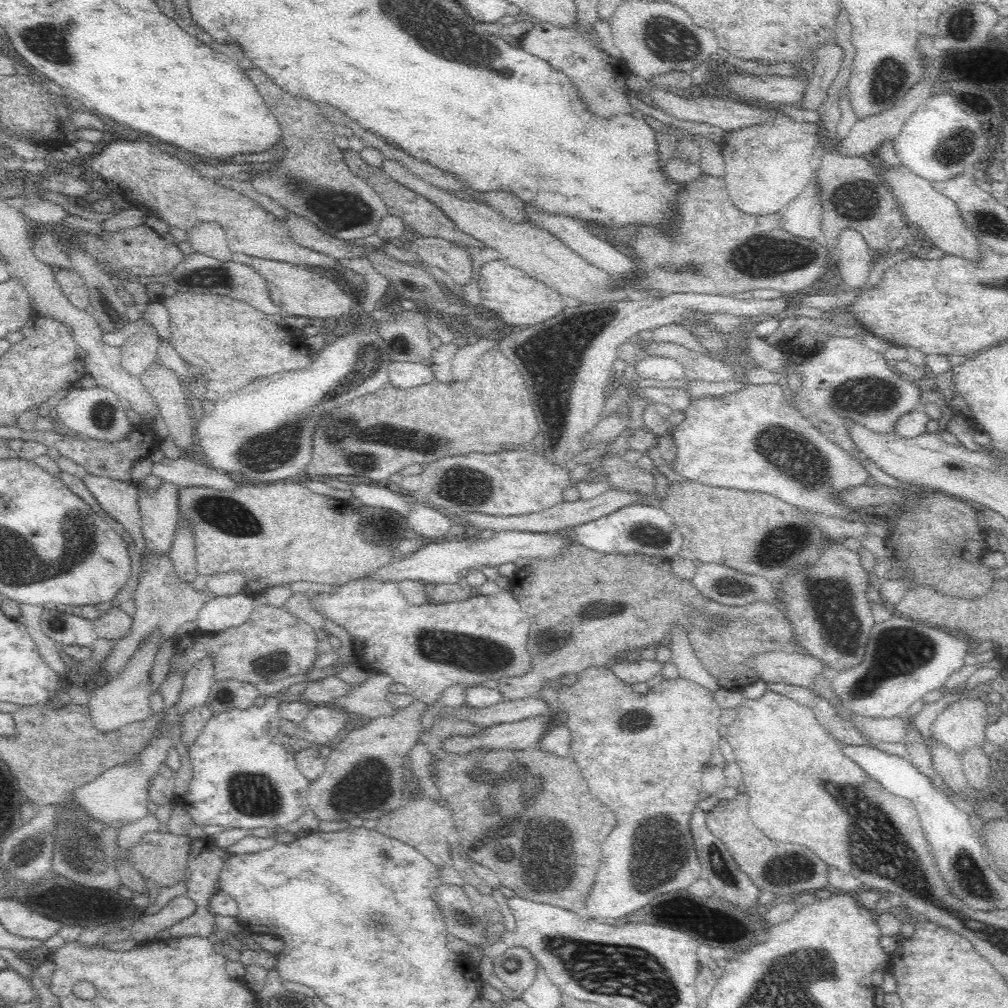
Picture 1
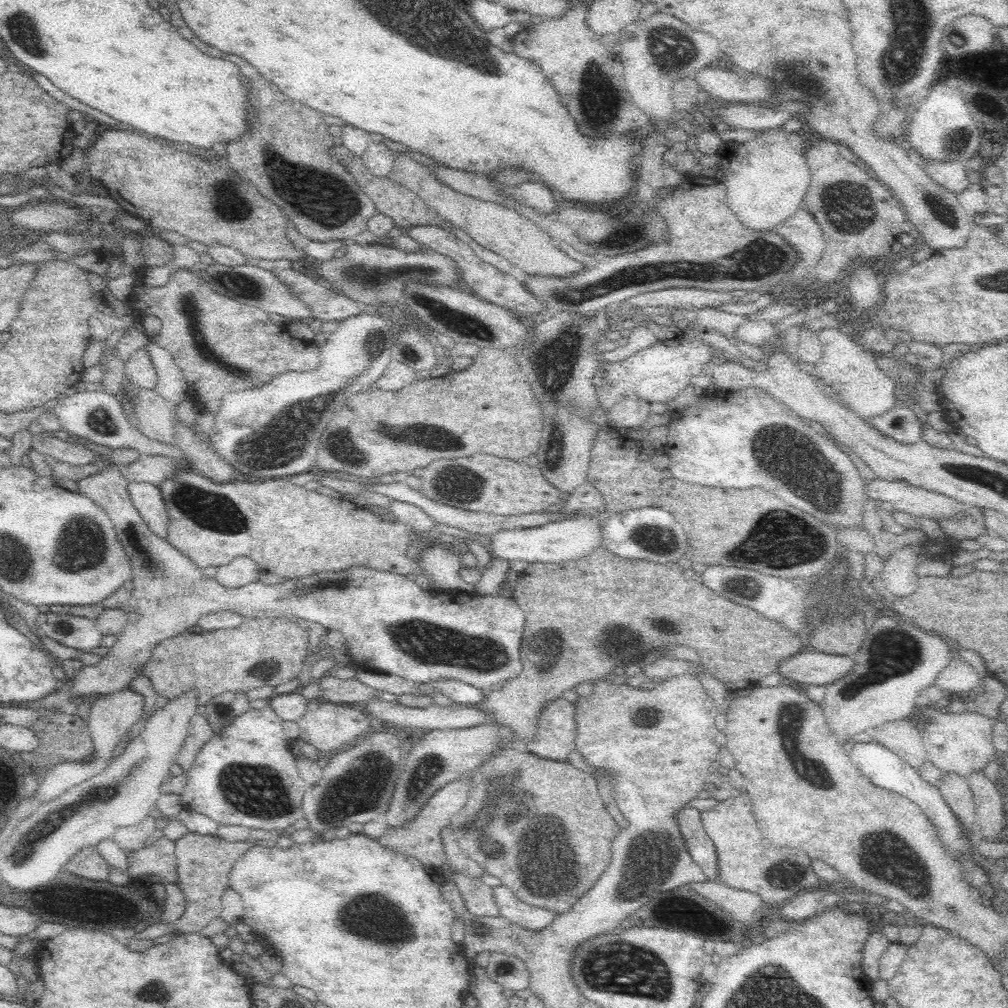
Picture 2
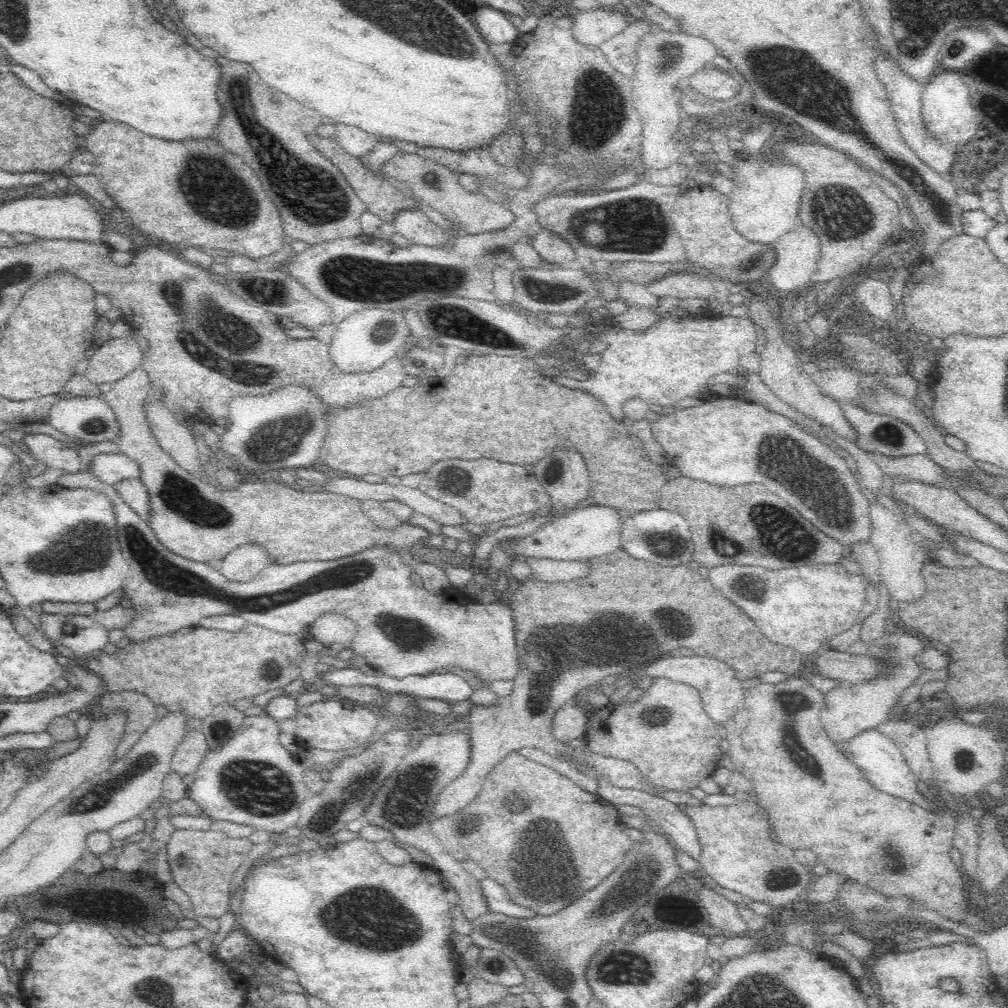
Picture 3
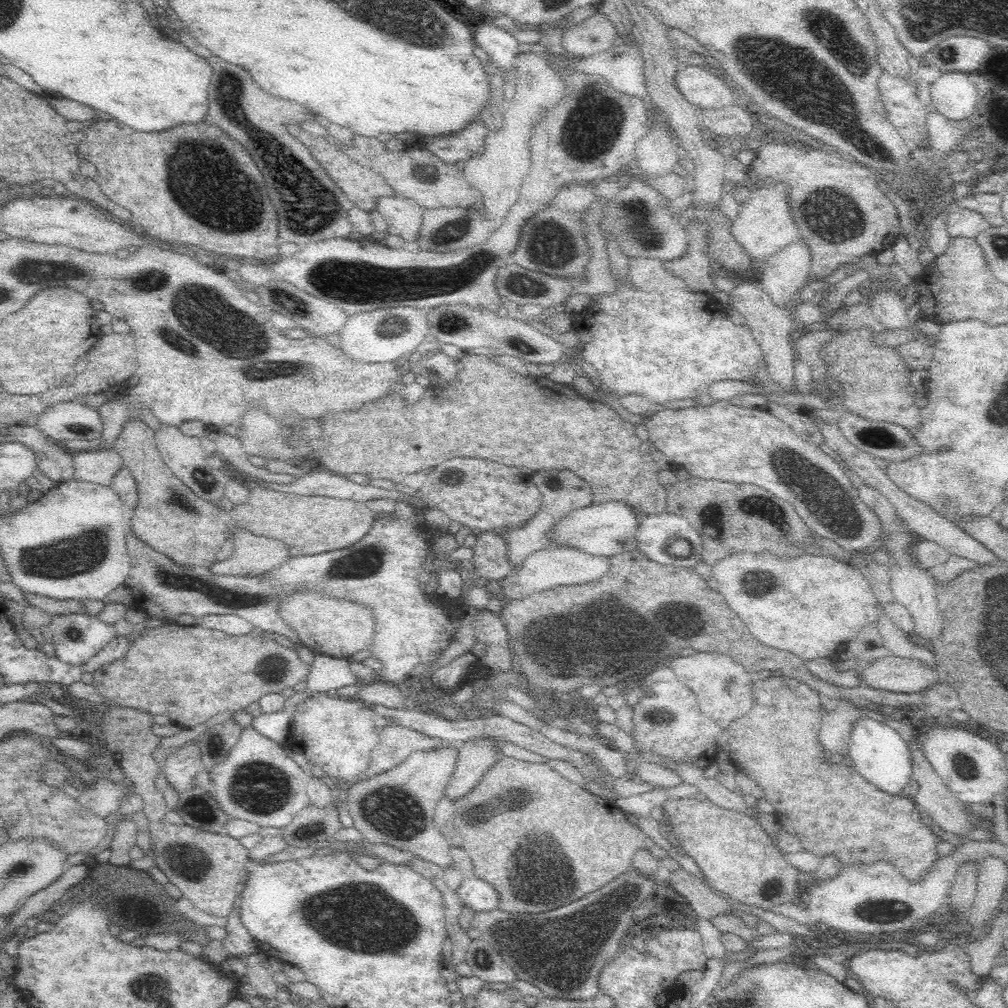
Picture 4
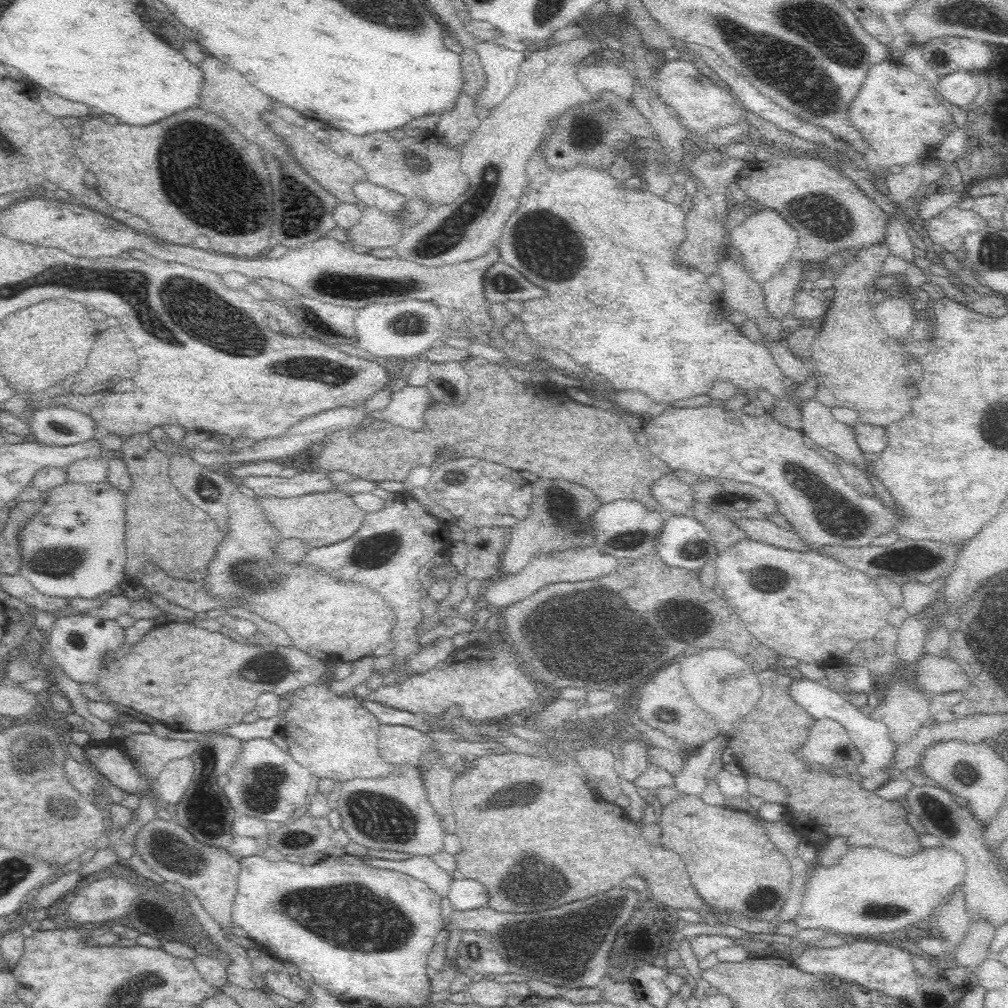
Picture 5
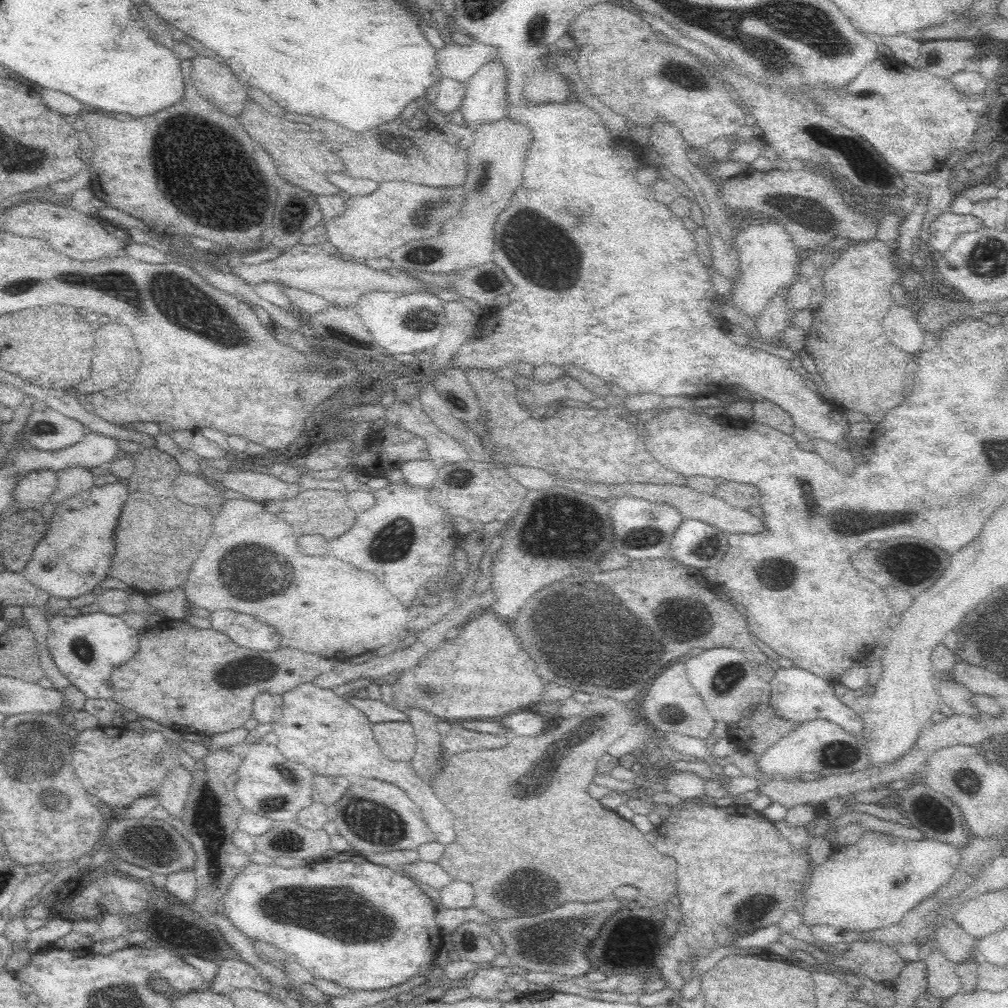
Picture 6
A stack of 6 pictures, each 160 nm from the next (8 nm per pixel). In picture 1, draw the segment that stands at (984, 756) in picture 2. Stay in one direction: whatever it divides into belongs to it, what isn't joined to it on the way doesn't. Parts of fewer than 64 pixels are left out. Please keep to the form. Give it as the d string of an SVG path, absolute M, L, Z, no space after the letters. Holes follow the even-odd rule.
M970 696L949 704L930 727L931 739L958 754L986 743L986 703Z

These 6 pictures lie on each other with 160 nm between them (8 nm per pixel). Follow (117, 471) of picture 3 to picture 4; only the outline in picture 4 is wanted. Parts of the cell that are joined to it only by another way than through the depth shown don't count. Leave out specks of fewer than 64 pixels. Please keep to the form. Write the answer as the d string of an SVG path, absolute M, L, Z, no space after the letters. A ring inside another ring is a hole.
M100 447L91 452L81 451L72 458L75 479L106 487L111 485L117 471L124 468L122 458L107 447Z

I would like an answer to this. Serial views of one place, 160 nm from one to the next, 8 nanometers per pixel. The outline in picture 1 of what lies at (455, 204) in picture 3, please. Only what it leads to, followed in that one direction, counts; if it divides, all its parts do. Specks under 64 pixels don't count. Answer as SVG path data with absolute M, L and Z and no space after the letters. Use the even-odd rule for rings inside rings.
M384 160L384 172L390 178L394 178L396 182L400 182L402 186L410 188L416 194L434 203L462 232L480 240L485 246L498 250L501 260L506 264L519 268L528 276L543 282L555 291L567 294L582 303L624 300L633 297L624 289L612 289L612 286L617 285L614 284L613 276L590 264L579 254L568 249L560 239L537 225L510 221L493 207L482 202L465 200L446 189L438 188L433 184L426 184L399 160Z

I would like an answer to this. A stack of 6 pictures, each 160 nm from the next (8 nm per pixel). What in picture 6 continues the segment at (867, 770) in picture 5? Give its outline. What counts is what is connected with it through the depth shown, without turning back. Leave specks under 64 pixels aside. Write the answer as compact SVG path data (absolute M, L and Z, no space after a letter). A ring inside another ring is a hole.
M778 668L776 676L770 680L770 690L772 690L770 707L772 707L772 712L776 712L776 716L784 716L794 722L826 718L826 720L842 726L846 732L850 732L856 737L861 736L860 732L864 726L862 720L856 716L856 712L852 712L846 704L842 704L834 696L834 690L826 680L814 676L806 670L800 670L800 668Z

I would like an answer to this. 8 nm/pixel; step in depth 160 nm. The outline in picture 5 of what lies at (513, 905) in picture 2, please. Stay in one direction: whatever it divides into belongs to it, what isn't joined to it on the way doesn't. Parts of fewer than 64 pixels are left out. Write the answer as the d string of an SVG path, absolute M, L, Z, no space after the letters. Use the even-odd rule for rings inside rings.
M456 876L452 881L447 898L455 910L472 910L486 907L486 888L480 882Z

